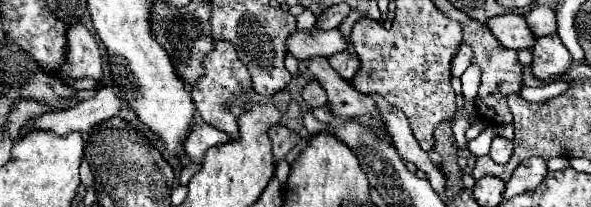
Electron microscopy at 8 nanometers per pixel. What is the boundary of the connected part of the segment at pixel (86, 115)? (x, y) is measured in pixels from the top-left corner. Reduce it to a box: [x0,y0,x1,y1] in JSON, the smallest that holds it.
[18,87,120,137]

